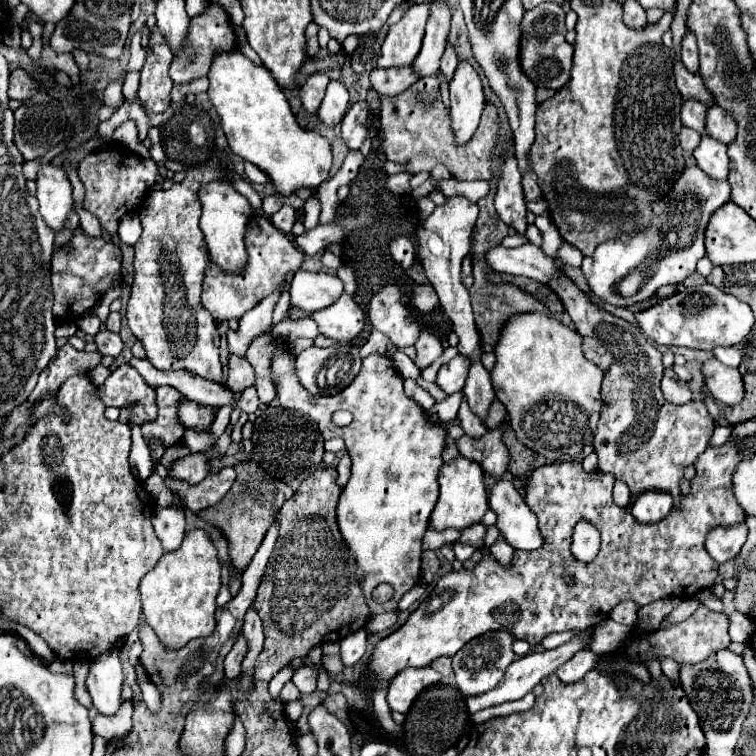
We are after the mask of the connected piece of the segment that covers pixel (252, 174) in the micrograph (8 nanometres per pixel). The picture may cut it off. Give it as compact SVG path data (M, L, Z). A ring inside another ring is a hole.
M245 163L245 175L251 183L261 183L261 185L267 185L269 183L269 177L253 163Z

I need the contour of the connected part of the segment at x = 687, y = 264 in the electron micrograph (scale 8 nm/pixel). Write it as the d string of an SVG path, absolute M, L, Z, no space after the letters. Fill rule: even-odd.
M685 167L683 175L675 181L673 191L665 201L653 205L653 221L639 235L623 235L617 241L601 243L593 255L585 257L581 271L591 287L591 293L603 303L615 307L629 307L633 303L649 299L659 287L671 283L683 283L687 275L695 271L697 261L705 255L703 233L709 221L709 215L729 201L729 183L715 181L705 175L699 167ZM637 267L641 267L641 287L635 295L623 297L619 283Z

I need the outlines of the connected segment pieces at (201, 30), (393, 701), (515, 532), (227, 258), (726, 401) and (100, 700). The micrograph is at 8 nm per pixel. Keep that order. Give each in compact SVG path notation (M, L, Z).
M211 3L209 9L199 15L199 17L193 17L191 19L191 27L189 27L189 37L187 37L187 43L185 43L185 49L183 49L183 55L177 59L173 59L171 67L169 67L169 77L173 79L173 83L181 85L181 83L191 83L195 79L201 79L209 73L209 67L211 67L211 59L215 53L219 51L229 51L229 49L235 49L235 35L233 35L233 29L231 29L231 23L229 23L229 17L225 13L225 9L217 3Z
M421 667L421 669L405 669L399 675L395 675L389 681L387 687L387 701L389 707L393 711L399 713L407 713L413 705L413 701L417 699L417 695L427 689L433 687L441 681L441 675L437 671L433 671L431 667Z
M501 479L493 485L489 507L497 513L497 527L513 549L535 551L543 545L537 517L511 481Z
M213 181L213 183L205 185L199 191L199 195L201 195L201 205L203 205L201 231L207 239L211 261L217 267L221 267L221 271L239 275L247 263L247 257L249 257L245 251L245 231L247 231L249 217L253 217L255 211L251 207L251 203L247 201L247 197L243 197L239 191L229 187L229 183Z
M709 359L703 365L705 383L715 397L715 401L723 405L737 405L745 395L745 385L739 369L727 367L717 359Z
M119 649L107 651L105 655L91 661L87 689L93 699L93 705L101 715L109 717L119 711L121 685L123 685L123 673L121 673Z

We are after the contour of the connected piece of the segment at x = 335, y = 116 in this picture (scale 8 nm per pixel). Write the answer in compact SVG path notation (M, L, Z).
M331 81L323 99L323 105L319 107L317 115L327 127L335 127L341 123L349 107L349 91L345 89L343 83Z

